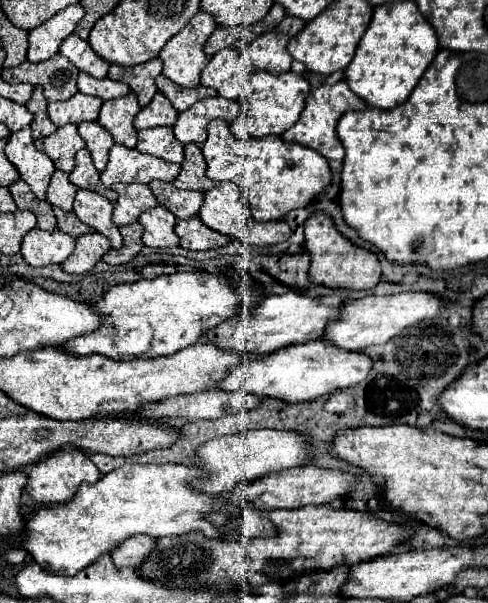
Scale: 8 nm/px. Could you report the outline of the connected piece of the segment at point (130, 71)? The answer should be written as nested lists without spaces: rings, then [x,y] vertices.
[[[153,58],[145,64],[125,68],[121,82],[125,82],[137,94],[141,106],[147,106],[151,102],[151,98],[155,96],[155,92],[157,92],[155,78],[159,74],[161,74],[161,60]]]

